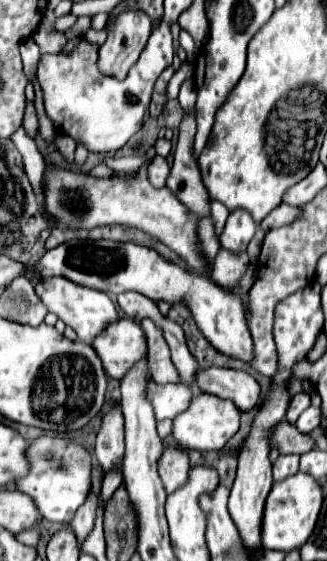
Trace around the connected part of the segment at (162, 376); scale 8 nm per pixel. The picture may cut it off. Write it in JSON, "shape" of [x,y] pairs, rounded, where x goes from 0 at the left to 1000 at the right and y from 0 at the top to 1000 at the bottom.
{"shape":[[[437,567],[431,585],[456,610],[456,656],[480,681],[547,681],[541,660],[523,645],[523,627],[498,602],[498,588],[468,574]]]}

